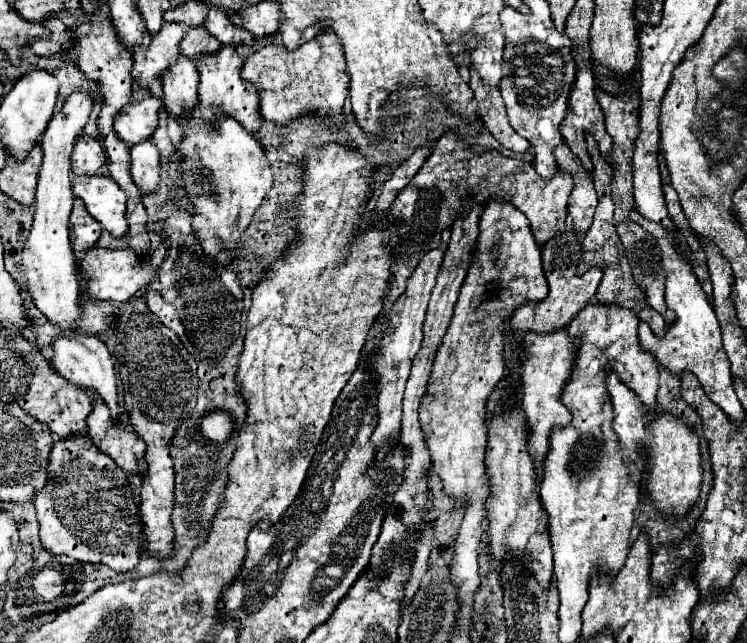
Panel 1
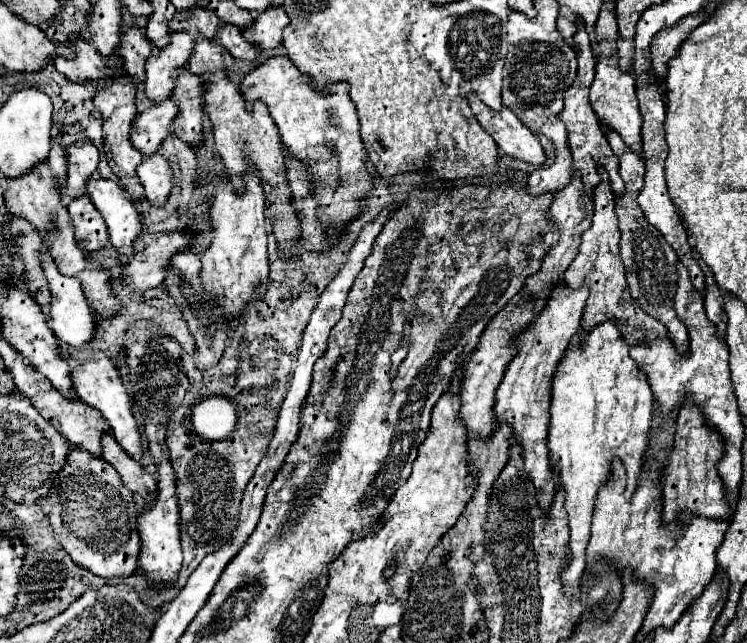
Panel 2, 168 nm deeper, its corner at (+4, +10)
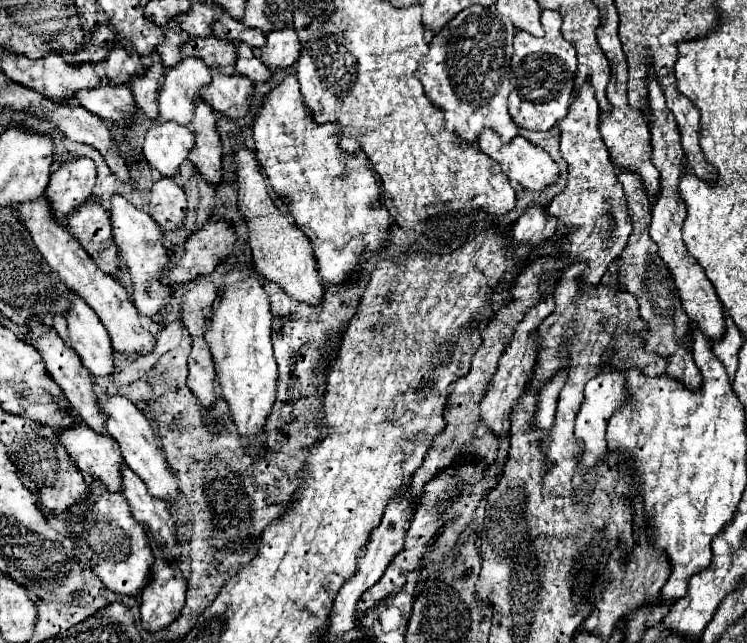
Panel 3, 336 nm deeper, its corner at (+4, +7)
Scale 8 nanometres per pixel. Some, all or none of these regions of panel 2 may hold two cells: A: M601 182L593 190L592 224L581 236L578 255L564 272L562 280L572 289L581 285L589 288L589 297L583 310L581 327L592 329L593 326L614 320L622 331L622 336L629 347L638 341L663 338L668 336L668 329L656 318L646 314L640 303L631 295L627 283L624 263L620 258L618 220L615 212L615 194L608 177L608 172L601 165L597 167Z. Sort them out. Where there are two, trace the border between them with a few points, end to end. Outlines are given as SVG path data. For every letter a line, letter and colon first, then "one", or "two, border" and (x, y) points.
A: one

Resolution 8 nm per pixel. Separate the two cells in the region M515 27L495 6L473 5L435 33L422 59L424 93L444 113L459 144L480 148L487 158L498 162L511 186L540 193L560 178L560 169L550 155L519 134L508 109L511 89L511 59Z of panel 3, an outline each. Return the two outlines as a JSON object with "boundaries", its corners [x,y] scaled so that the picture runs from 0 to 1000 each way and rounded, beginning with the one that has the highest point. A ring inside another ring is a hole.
{"boundaries":[[[[633,8],[582,51],[565,92],[568,145],[594,176],[614,224],[636,227],[649,202],[663,204],[673,227],[695,210],[680,170],[684,138],[684,92],[689,42],[663,9]]],[[[649,202],[644,207],[639,229],[643,230],[645,240],[651,240],[652,246],[661,247],[661,252],[667,252],[673,271],[684,281],[684,289],[691,292],[699,292],[699,295],[723,300],[731,297],[734,291],[742,288],[747,277],[750,277],[750,263],[736,241],[716,229],[715,224],[705,219],[697,208],[692,210],[692,215],[687,216],[687,221],[681,227],[673,227],[667,208],[663,204]]]]}

